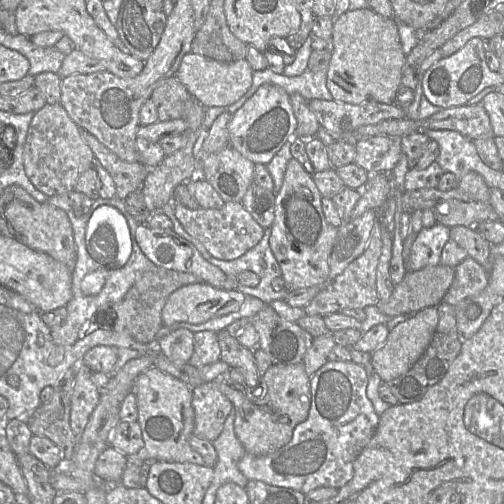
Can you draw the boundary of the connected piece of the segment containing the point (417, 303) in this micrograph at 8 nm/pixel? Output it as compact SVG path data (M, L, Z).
M439 264L417 271L408 271L394 287L387 301L380 301L379 310L390 318L415 314L426 307L437 307L454 278L454 268Z

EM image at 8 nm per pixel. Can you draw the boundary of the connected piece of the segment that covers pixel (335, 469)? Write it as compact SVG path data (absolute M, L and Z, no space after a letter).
M328 361L310 377L311 404L308 417L298 424L291 440L268 455L245 453L238 468L248 480L259 480L269 485L286 487L303 494L319 487L341 488L353 477L353 463L374 435L380 416L367 397L368 373L353 361Z

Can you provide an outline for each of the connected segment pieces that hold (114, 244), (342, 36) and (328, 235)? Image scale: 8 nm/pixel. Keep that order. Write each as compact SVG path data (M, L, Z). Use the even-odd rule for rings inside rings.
M110 205L96 209L87 224L86 247L89 255L103 268L124 267L132 253L130 228L125 216Z
M371 8L347 10L343 14L335 16L331 35L331 52L326 85L333 100L350 104L361 104L366 101L394 103L406 61L395 18L384 17Z
M291 158L284 179L276 194L274 221L271 226L270 247L281 268L288 291L325 285L329 274L329 257L335 244L338 227L329 224L324 216L322 195L312 174Z

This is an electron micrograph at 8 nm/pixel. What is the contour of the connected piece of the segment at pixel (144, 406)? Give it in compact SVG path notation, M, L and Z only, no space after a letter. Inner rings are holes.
M152 367L137 377L133 392L137 400L138 423L144 445L137 453L127 456L126 466L119 483L127 488L142 487L140 472L144 464L178 462L204 465L202 456L189 444L190 436L194 435L192 388L181 380Z

